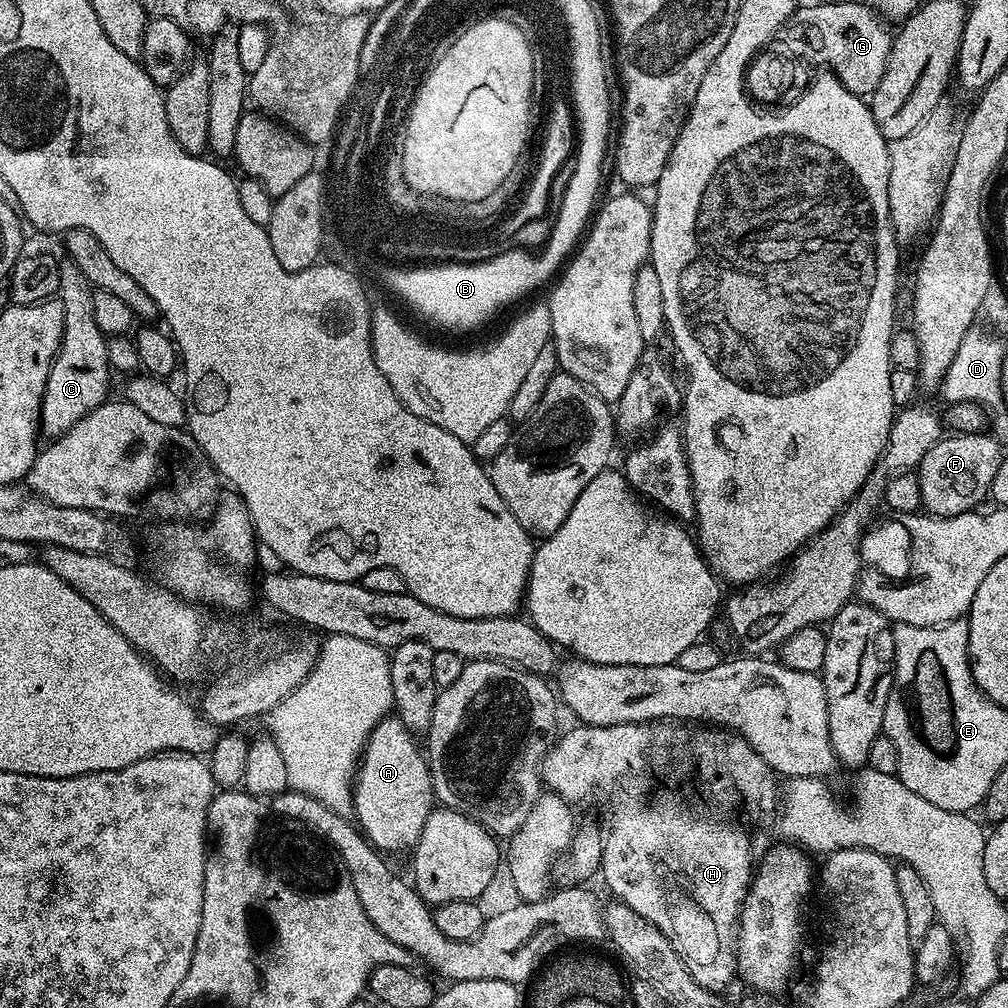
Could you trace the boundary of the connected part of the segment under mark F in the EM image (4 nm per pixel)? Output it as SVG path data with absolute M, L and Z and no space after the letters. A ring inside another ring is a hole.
M987 431L945 435L922 458L918 466L922 486L922 508L930 516L957 516L981 507L991 490L999 464L1006 457L992 434Z

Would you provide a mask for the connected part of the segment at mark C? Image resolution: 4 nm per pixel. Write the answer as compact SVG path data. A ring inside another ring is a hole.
M67 256L59 259L59 284L56 298L63 306L63 337L60 339L60 349L56 353L50 374L47 376L43 406L40 411L41 433L48 435L48 438L60 436L90 410L104 403L109 395L108 382L112 378L112 371L109 366L107 337L93 320L93 294L94 289L86 274L74 265L73 260Z

